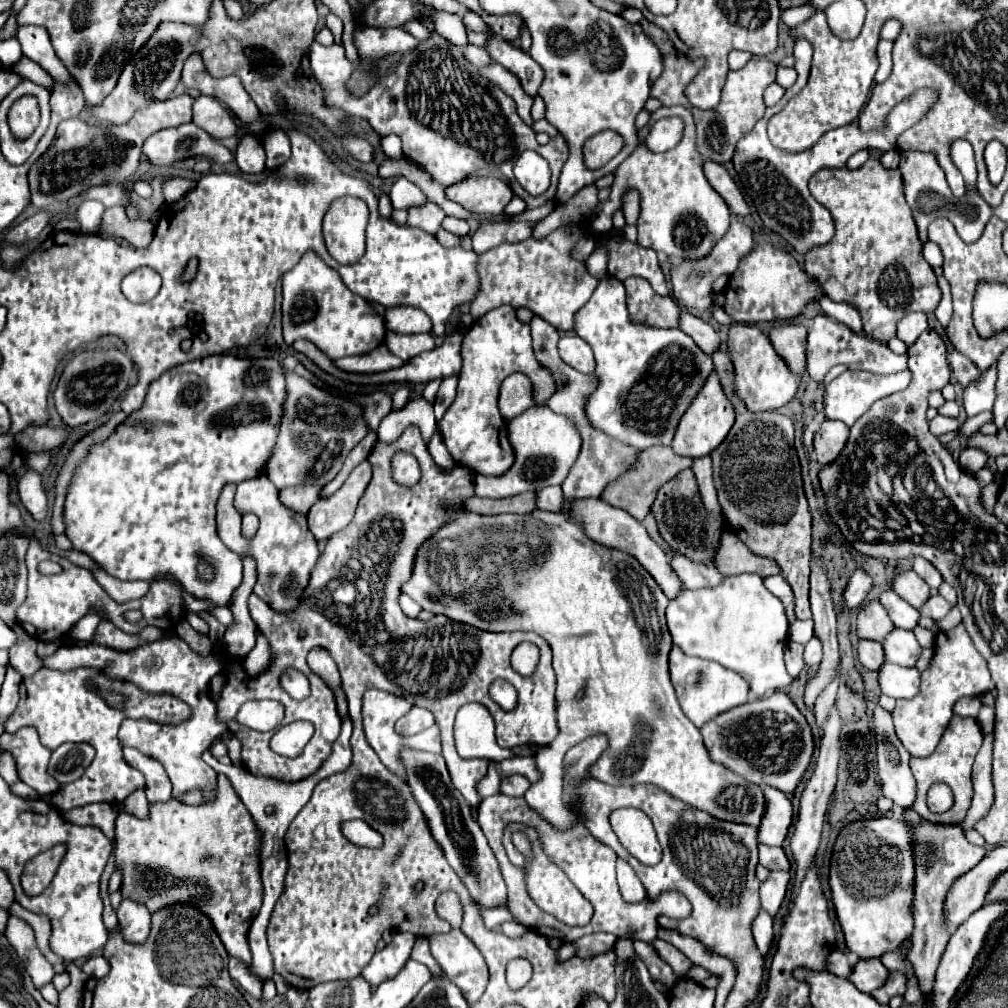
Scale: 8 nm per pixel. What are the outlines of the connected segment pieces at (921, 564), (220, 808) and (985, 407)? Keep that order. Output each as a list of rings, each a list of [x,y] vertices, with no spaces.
[[[915,557],[915,563],[913,563],[913,571],[933,589],[937,589],[941,583],[943,583],[943,577],[941,573],[935,569],[935,565],[931,565],[927,559],[923,557]]]
[[[219,775],[219,795],[205,803],[205,805],[183,805],[179,803],[177,799],[171,799],[169,803],[157,803],[157,805],[151,805],[151,817],[149,819],[137,819],[135,815],[129,815],[125,811],[121,811],[117,815],[117,827],[115,827],[115,833],[117,833],[117,865],[123,869],[123,885],[121,885],[121,893],[123,897],[131,897],[135,901],[141,901],[147,905],[147,909],[153,913],[161,907],[167,907],[167,905],[173,905],[173,903],[189,903],[199,907],[205,915],[209,915],[209,919],[213,921],[223,945],[227,947],[229,955],[239,959],[253,977],[257,977],[255,971],[251,971],[251,951],[249,951],[249,945],[247,945],[247,931],[251,927],[251,921],[253,917],[259,913],[259,905],[263,901],[263,883],[259,881],[259,833],[255,833],[255,821],[251,821],[251,813],[247,813],[247,809],[243,809],[243,803],[239,801],[239,795],[235,793],[235,789],[231,789],[231,781],[225,777],[225,775]]]
[[[993,365],[991,369],[981,371],[981,381],[969,385],[965,389],[963,401],[965,401],[965,411],[991,411],[995,403],[995,381],[997,381],[997,367]]]

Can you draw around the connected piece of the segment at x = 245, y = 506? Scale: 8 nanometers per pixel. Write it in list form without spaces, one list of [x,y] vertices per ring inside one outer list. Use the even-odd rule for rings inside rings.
[[[261,475],[261,477],[257,477],[257,479],[243,481],[243,483],[239,483],[237,486],[234,484],[226,485],[222,489],[216,504],[216,525],[217,533],[219,537],[221,537],[221,541],[223,541],[229,549],[235,547],[235,549],[233,549],[235,553],[255,557],[255,561],[257,561],[257,583],[255,583],[255,589],[253,589],[255,595],[257,595],[259,599],[263,599],[263,601],[265,601],[271,609],[275,609],[277,613],[293,613],[293,611],[297,611],[299,601],[301,601],[301,593],[303,593],[303,589],[307,587],[311,569],[315,567],[315,563],[317,563],[317,559],[319,559],[319,555],[321,555],[321,551],[319,551],[319,547],[317,547],[317,541],[315,541],[315,537],[311,535],[311,531],[309,531],[309,527],[307,527],[307,517],[303,517],[303,515],[299,515],[299,513],[287,509],[285,505],[281,505],[279,499],[277,499],[277,489],[275,489],[275,485],[271,485],[271,481],[269,481],[265,475]],[[237,511],[239,511],[239,513],[255,513],[255,515],[259,517],[261,525],[259,525],[259,529],[254,538],[247,539],[247,537],[243,537],[241,533],[242,515],[237,513]]]

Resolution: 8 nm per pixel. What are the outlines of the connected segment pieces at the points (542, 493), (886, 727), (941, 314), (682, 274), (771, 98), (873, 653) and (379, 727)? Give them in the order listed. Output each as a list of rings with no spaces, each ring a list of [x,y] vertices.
[[[545,487],[537,491],[537,507],[557,511],[563,503],[563,491],[561,487]]]
[[[881,707],[875,709],[873,727],[877,733],[877,759],[879,777],[883,783],[883,797],[891,799],[899,809],[911,809],[915,803],[915,779],[909,769],[909,755],[901,741],[895,737],[891,713]]]
[[[939,279],[939,289],[941,289],[941,301],[935,309],[935,317],[939,319],[941,325],[947,325],[947,321],[951,319],[953,313],[953,305],[951,305],[951,293],[949,293],[949,283]]]
[[[731,223],[723,241],[719,241],[719,245],[715,245],[715,249],[711,249],[711,253],[707,257],[703,257],[703,261],[679,261],[677,265],[671,267],[671,285],[673,285],[673,297],[683,303],[689,309],[699,309],[699,311],[707,311],[713,303],[713,281],[721,275],[733,275],[733,271],[739,265],[739,259],[743,253],[747,253],[753,245],[753,231],[745,225],[745,223]]]
[[[771,83],[771,85],[765,89],[765,105],[767,105],[767,107],[775,105],[775,103],[777,103],[777,101],[783,97],[783,93],[785,93],[785,89],[783,89],[781,85]]]
[[[859,641],[859,647],[857,647],[857,653],[859,653],[859,661],[861,665],[865,665],[867,669],[871,671],[879,671],[881,665],[885,663],[885,657],[883,657],[883,645],[877,643],[877,641]]]
[[[369,689],[362,701],[362,718],[365,735],[369,745],[375,749],[379,759],[397,775],[405,775],[405,769],[399,765],[397,753],[397,732],[395,723],[398,717],[408,713],[413,705],[378,689]]]

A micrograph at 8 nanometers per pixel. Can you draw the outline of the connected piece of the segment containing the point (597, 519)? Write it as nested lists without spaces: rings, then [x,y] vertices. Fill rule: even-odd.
[[[585,499],[585,501],[575,501],[575,507],[573,507],[573,515],[575,519],[579,519],[585,527],[585,533],[593,539],[593,541],[599,541],[601,545],[607,545],[607,547],[613,547],[613,549],[621,549],[629,555],[633,555],[647,571],[649,575],[659,583],[659,587],[663,589],[663,593],[669,597],[669,599],[675,599],[683,585],[679,581],[679,577],[675,577],[675,571],[671,569],[671,557],[647,535],[645,527],[641,525],[641,521],[633,519],[629,513],[625,513],[623,509],[617,509],[601,499]]]

